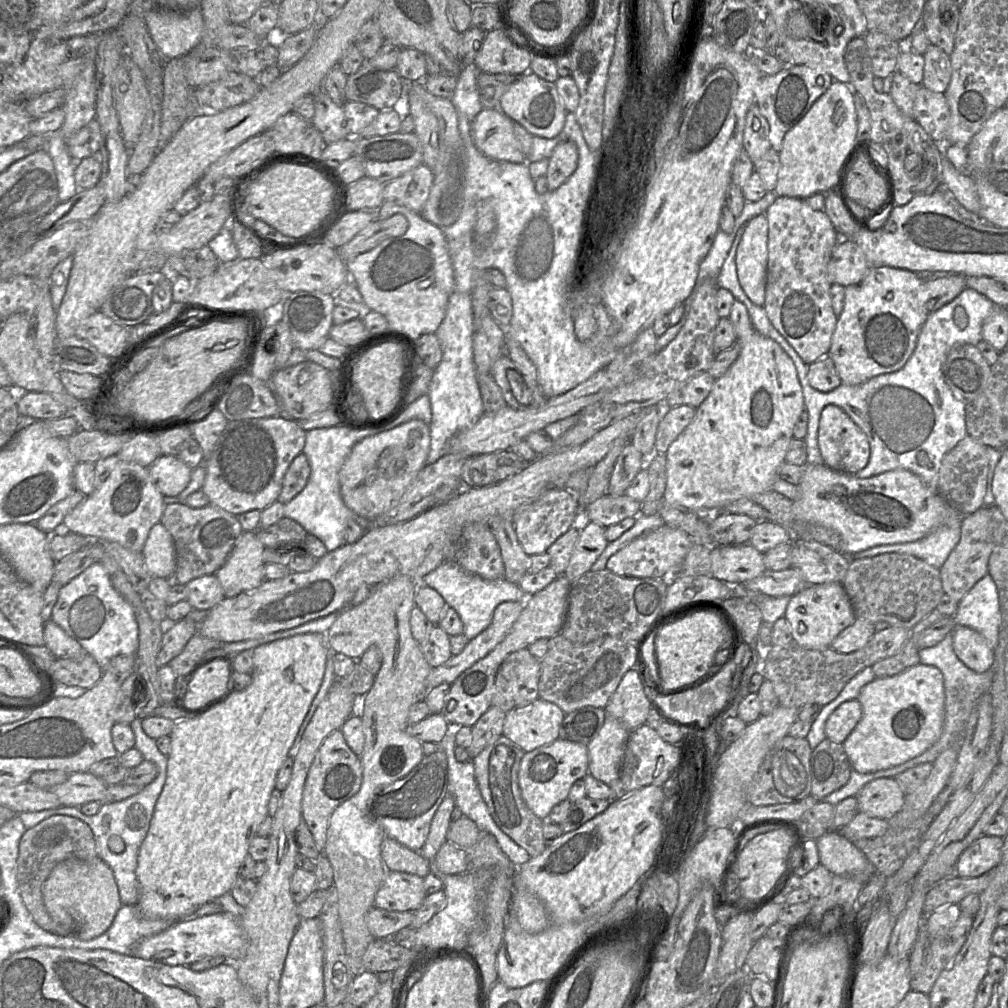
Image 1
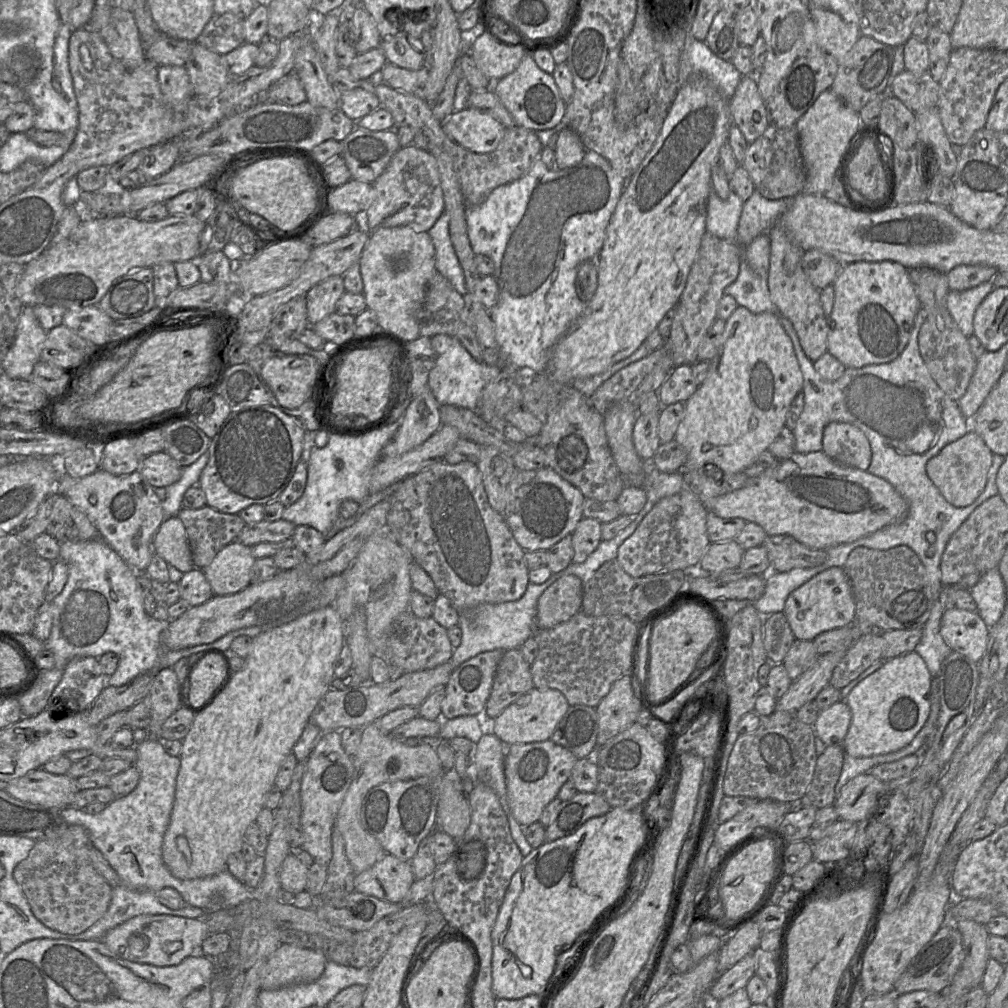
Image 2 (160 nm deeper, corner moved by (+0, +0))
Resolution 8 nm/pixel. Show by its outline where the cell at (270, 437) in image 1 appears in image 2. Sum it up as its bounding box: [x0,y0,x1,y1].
[198,404,306,514]

